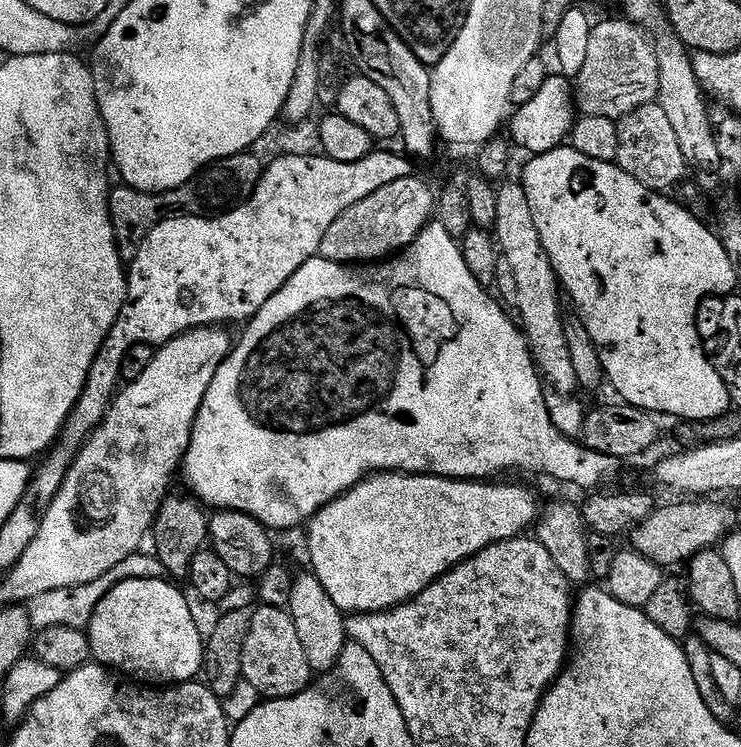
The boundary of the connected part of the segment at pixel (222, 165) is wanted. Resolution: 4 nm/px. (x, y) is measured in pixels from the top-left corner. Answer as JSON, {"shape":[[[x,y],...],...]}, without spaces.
{"shape":[[[249,150],[207,164],[194,178],[169,192],[140,192],[127,186],[113,187],[108,194],[108,213],[116,243],[121,249],[135,250],[155,224],[172,216],[219,216],[221,212],[231,212],[251,198],[264,176],[264,169],[255,151]]]}

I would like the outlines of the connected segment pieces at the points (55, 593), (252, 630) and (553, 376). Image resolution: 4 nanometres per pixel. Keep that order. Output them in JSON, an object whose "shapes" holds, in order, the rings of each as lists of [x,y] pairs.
{"shapes":[[[[143,551],[135,552],[133,556],[126,558],[126,562],[118,562],[118,566],[114,566],[114,570],[106,570],[106,574],[102,574],[102,578],[94,578],[94,582],[86,582],[86,586],[46,590],[46,594],[38,594],[38,598],[27,601],[26,609],[32,620],[33,629],[39,630],[50,626],[87,629],[98,602],[102,602],[102,598],[111,588],[118,586],[123,580],[159,580],[165,575],[162,562],[156,559],[155,555],[144,555]]],[[[283,607],[258,608],[248,617],[248,633],[240,655],[241,677],[250,682],[261,697],[270,700],[290,698],[306,690],[314,679],[310,662],[306,660],[306,650],[302,650],[302,641],[298,638],[298,630],[294,630],[292,616]]],[[[501,183],[496,188],[498,218],[494,239],[501,257],[509,263],[511,273],[515,277],[518,300],[514,312],[543,383],[553,393],[571,397],[580,388],[580,383],[578,374],[574,374],[570,346],[566,343],[565,313],[560,312],[560,296],[562,300],[560,281],[557,280],[554,266],[542,246],[538,226],[534,226],[534,214],[530,214],[530,202],[524,193],[523,183],[506,183]]]]}

